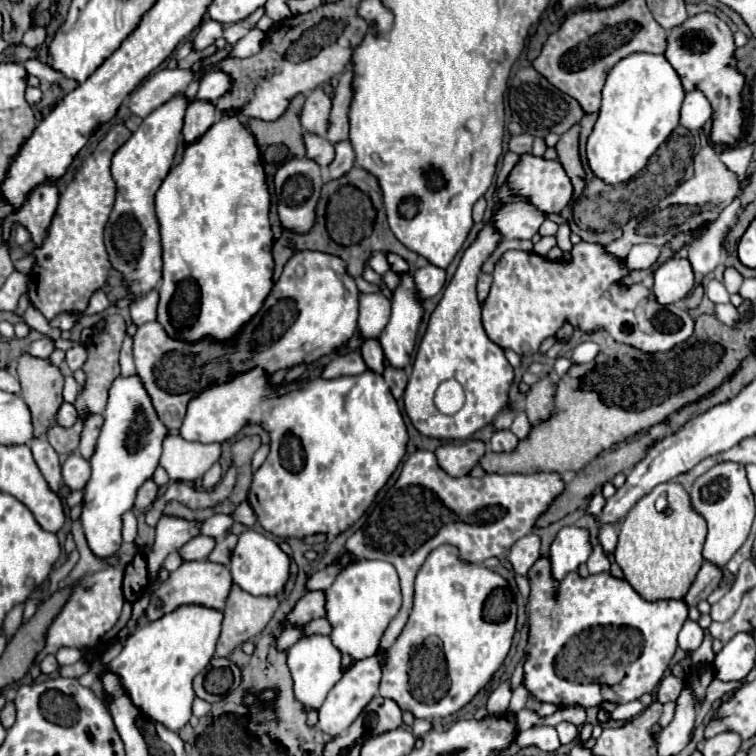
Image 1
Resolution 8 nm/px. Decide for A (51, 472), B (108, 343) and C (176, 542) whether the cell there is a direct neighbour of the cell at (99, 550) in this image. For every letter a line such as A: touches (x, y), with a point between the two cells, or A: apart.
A: apart
B: touches (108, 392)
C: apart

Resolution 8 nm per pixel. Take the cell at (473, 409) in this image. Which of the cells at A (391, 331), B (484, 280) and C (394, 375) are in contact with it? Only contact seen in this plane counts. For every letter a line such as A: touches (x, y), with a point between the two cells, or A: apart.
A: touches (413, 356)
B: touches (476, 289)
C: touches (406, 384)

